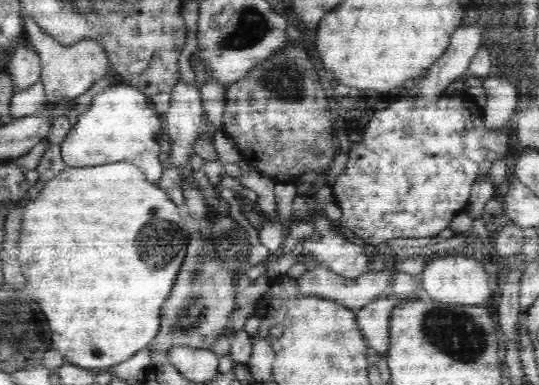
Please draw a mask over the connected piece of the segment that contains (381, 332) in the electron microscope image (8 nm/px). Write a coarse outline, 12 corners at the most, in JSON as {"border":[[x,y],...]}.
{"border":[[387,292],[355,312],[367,344],[385,359],[390,348],[392,310],[424,297]]}

